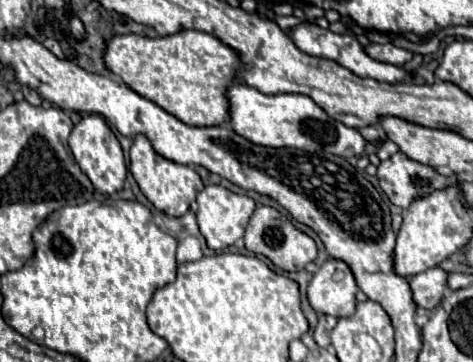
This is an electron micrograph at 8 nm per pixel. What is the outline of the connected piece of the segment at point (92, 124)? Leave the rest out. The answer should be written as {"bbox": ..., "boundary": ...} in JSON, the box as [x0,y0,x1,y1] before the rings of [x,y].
{"bbox":[68,115,128,195],"boundary":[[[84,115],[80,119],[80,123],[74,125],[74,129],[68,137],[68,145],[76,157],[76,163],[90,177],[90,181],[94,183],[94,187],[100,193],[114,195],[124,187],[126,173],[128,173],[124,153],[122,153],[122,147],[118,143],[114,131],[108,127],[108,123],[100,115]]]}

